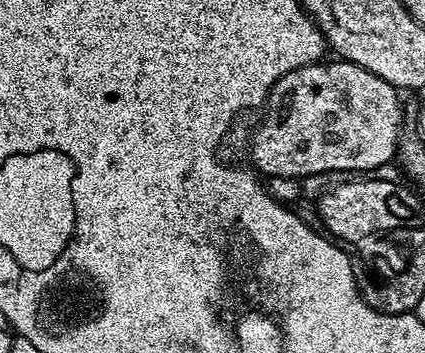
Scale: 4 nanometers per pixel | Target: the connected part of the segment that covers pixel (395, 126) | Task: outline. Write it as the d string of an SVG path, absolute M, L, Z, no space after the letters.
M327 59L322 63L297 67L297 71L281 75L281 79L277 79L271 88L269 108L262 114L263 122L251 141L250 164L267 179L273 176L302 178L327 171L367 172L381 167L396 156L399 148L399 128L403 125L399 97L400 90L373 75L373 71L357 67L357 63Z

